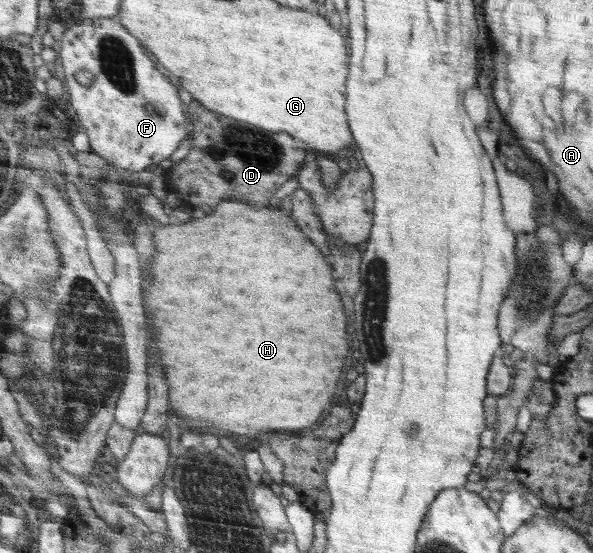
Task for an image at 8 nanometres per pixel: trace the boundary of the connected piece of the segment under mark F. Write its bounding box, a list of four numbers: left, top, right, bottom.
[60,17,187,174]

